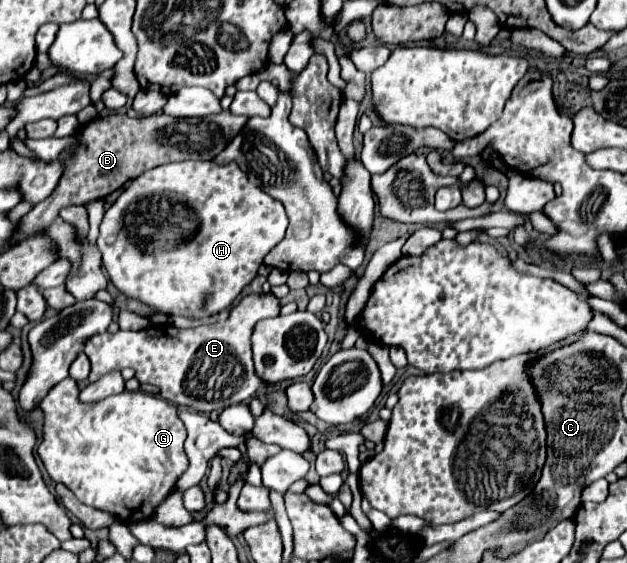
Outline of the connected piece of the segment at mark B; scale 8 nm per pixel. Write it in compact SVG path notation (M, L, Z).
M114 112L94 118L72 134L78 144L72 150L60 152L64 172L56 190L20 220L16 238L24 238L44 228L46 224L52 224L60 208L70 204L86 204L90 200L102 200L114 190L122 188L128 180L138 178L142 172L154 166L182 160L214 160L242 130L244 124L246 118L234 116L230 112L218 112L204 118L172 118L166 114L156 114L142 120Z

